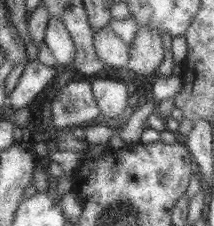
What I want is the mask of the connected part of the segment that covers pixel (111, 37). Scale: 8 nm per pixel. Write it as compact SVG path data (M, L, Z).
M106 26L104 30L97 32L96 46L108 66L116 69L128 68L132 60L131 45L126 44L124 38L114 32L112 26Z

